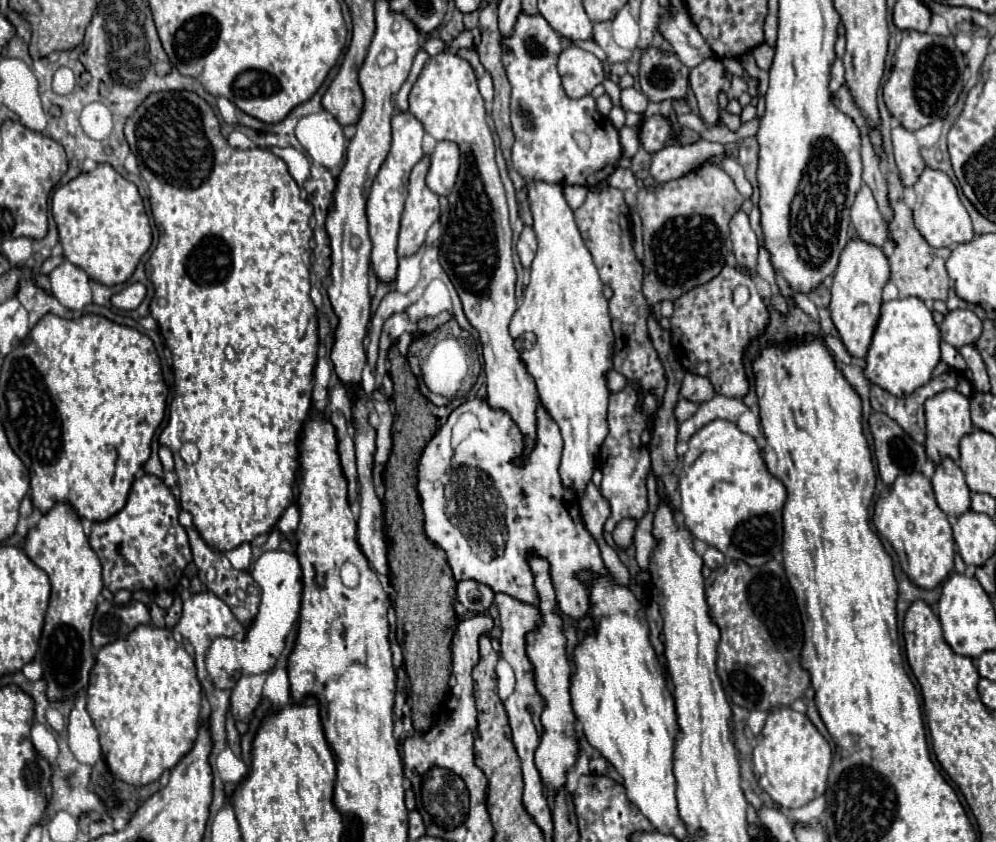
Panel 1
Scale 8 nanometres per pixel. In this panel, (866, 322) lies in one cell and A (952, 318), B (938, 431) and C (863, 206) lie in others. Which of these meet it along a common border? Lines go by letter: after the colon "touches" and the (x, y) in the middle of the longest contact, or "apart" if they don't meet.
A: apart
B: apart
C: touches (869, 243)

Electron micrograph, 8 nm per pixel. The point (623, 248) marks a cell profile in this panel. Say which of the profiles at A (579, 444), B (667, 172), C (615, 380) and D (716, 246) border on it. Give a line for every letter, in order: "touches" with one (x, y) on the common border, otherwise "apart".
A: touches (587, 249)
B: apart
C: touches (621, 374)
D: touches (621, 191)

